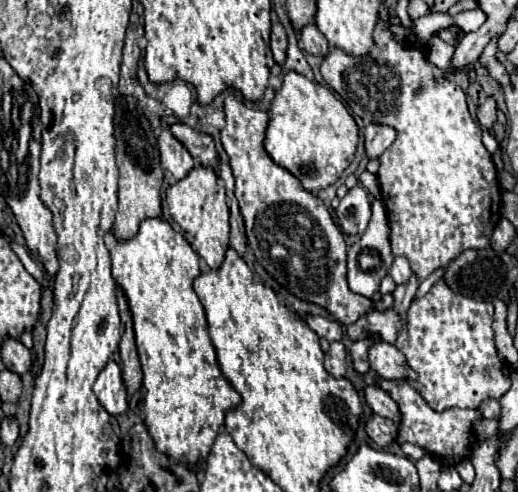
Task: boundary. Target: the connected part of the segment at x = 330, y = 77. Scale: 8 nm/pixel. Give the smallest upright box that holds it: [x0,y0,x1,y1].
[321,17,501,281]

